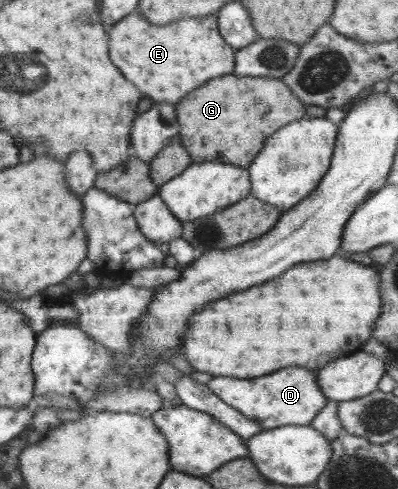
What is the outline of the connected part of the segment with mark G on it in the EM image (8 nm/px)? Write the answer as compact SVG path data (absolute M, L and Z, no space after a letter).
M236 74L208 80L208 84L192 90L178 102L179 135L149 162L150 178L160 188L192 163L204 161L224 161L248 168L266 138L284 124L304 118L306 107L282 80Z

